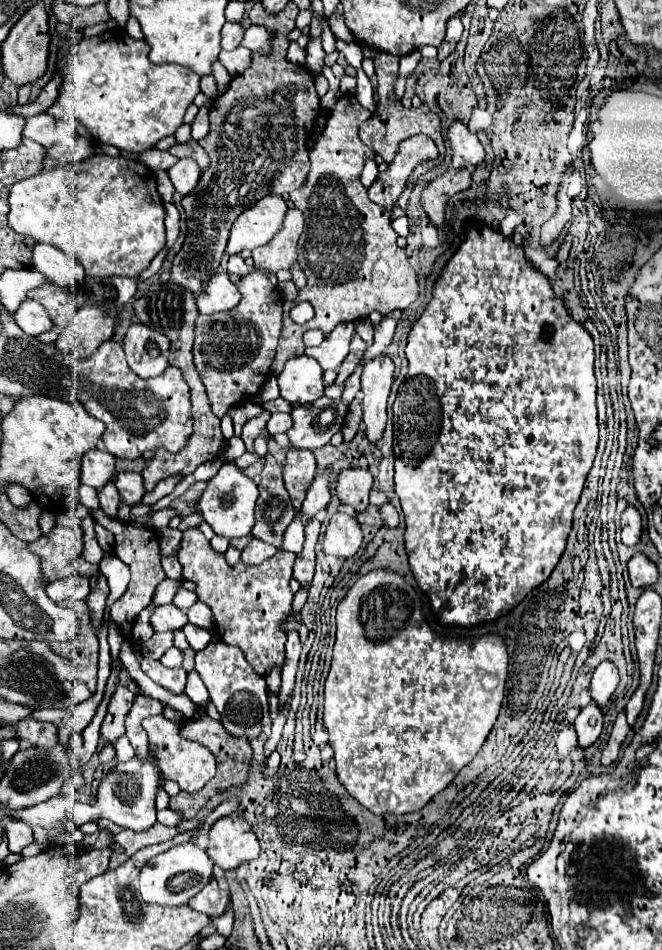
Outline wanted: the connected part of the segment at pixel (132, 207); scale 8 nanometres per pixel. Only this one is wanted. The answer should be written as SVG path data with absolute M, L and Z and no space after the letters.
M91 155L89 159L71 165L57 163L53 169L41 169L35 177L27 177L11 187L9 193L9 225L19 235L31 237L35 243L47 243L81 261L85 269L87 305L101 305L109 315L109 277L137 279L165 247L165 207L157 191L155 173L139 161L109 155Z

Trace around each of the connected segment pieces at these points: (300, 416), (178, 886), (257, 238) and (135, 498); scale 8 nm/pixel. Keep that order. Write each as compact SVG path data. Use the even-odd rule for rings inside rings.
M331 401L331 409L343 409L341 415L335 417L329 429L319 427L319 407L315 405L299 405L291 411L293 427L287 431L287 437L291 441L293 449L317 449L331 441L335 431L341 427L345 417L345 405L343 401Z
M181 843L171 847L165 853L155 855L141 869L141 875L139 875L141 897L145 903L181 907L181 905L187 905L189 899L195 897L211 877L213 877L213 861L209 859L209 855L193 843Z
M263 197L251 209L241 213L233 227L227 243L227 253L237 255L245 249L253 251L259 245L265 245L279 231L283 217L287 213L287 205L283 197Z
M117 473L115 475L115 485L117 485L119 493L121 493L121 499L127 505L141 503L141 499L145 495L141 473Z

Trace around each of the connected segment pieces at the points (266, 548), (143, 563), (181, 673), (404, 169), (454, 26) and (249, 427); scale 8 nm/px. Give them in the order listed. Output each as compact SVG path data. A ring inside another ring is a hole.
M252 537L242 551L241 561L246 565L259 565L259 563L273 556L276 552L276 547Z
M93 509L89 511L89 515L95 519L95 523L103 525L105 529L109 529L115 535L115 543L113 543L113 553L131 569L131 583L127 587L127 591L111 605L111 619L113 625L117 627L117 631L125 637L131 639L131 629L133 623L137 619L137 615L141 613L143 607L147 607L153 599L153 591L155 587L165 579L165 571L161 567L161 549L159 549L159 539L155 529L151 527L137 527L129 521L119 521L119 519L111 519L103 513L103 509Z
M143 659L141 661L141 669L143 669L145 675L149 675L155 683L159 683L165 689L169 689L171 693L177 693L177 695L185 693L187 671L183 667L167 669L159 661L155 661L155 659Z
M415 135L399 143L395 159L387 165L383 173L377 175L375 183L369 187L369 199L387 211L393 209L397 197L405 189L405 183L413 171L413 167L423 159L437 157L435 143L425 135Z
M457 15L447 23L447 37L445 37L445 43L439 47L439 55L437 55L439 61L443 61L455 49L455 45L461 39L461 33L463 33L463 25L461 25L461 19Z
M263 409L261 415L249 419L249 421L243 425L243 433L241 433L241 435L243 435L243 441L245 441L245 445L247 445L247 451L253 451L253 441L255 441L255 437L261 433L261 429L263 429L265 423L269 421L269 417L271 417L271 411Z

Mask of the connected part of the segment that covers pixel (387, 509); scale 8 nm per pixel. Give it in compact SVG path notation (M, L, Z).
M387 503L387 505L381 507L381 517L383 517L383 521L389 527L397 527L399 525L399 513L397 513L397 509L391 503Z

